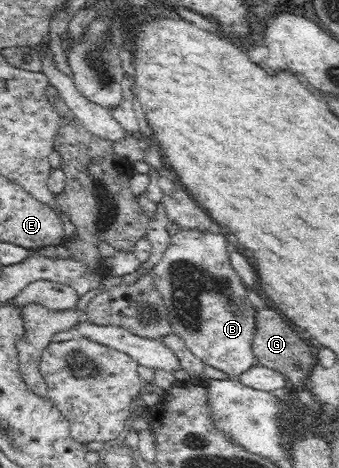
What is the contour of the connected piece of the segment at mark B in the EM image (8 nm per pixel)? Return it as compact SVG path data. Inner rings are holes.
M179 228L175 237L170 239L161 263L153 269L153 278L155 289L162 297L163 306L169 315L172 333L183 339L195 357L202 359L209 367L225 371L232 379L257 365L253 337L257 331L255 323L259 316L258 309L255 303L249 301L245 285L230 263L227 239L223 235L199 233L199 229L195 228Z

